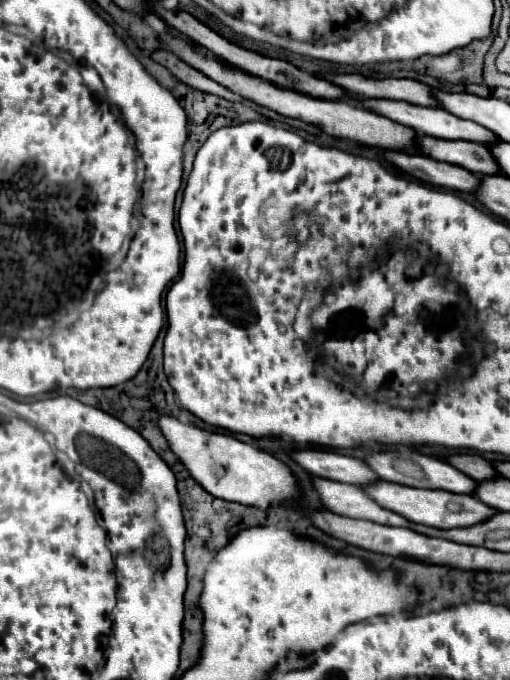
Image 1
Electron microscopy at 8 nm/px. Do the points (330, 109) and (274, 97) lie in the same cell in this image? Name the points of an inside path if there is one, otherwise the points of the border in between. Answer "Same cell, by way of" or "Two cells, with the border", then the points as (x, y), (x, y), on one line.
Same cell, by way of (302, 107)

